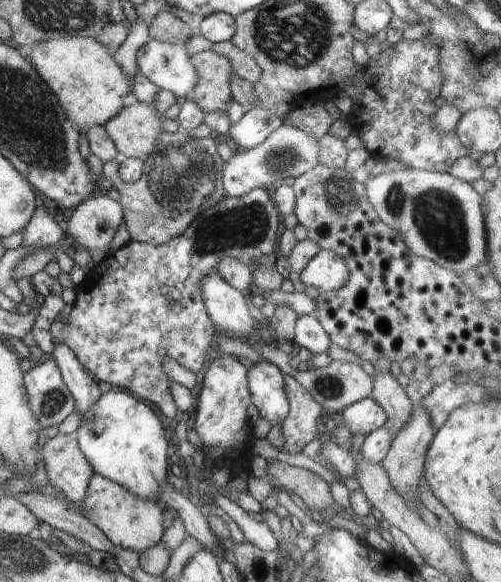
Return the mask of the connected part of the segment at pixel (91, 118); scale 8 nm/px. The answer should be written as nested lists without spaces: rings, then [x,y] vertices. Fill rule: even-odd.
[[[71,36],[49,39],[23,52],[37,74],[45,80],[49,90],[57,96],[59,105],[77,129],[104,126],[130,101],[131,80],[115,62],[109,48],[93,38]]]

